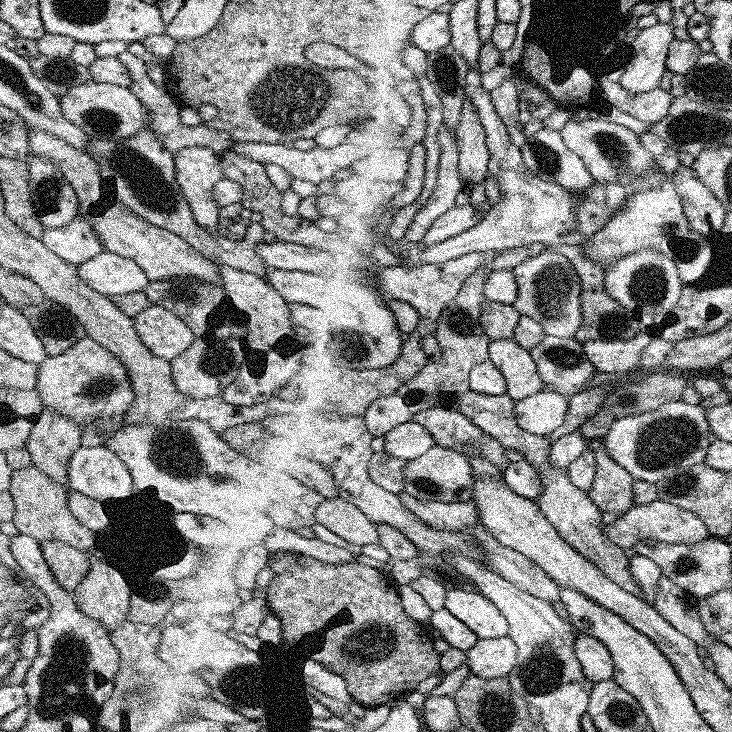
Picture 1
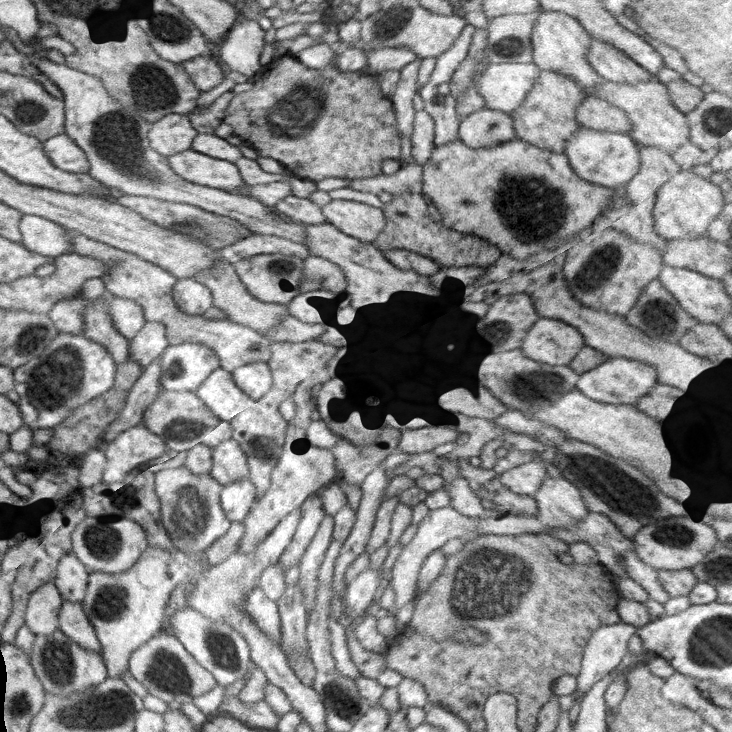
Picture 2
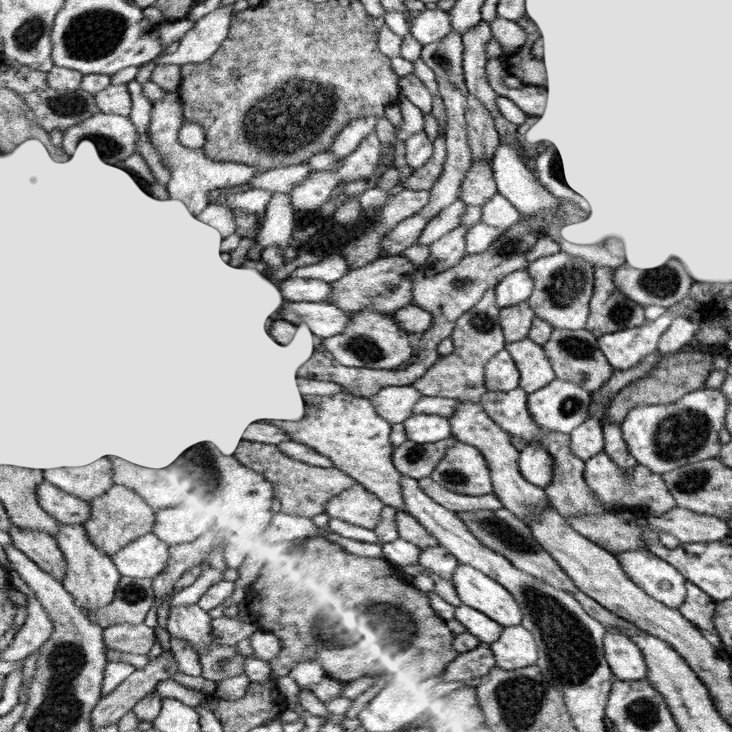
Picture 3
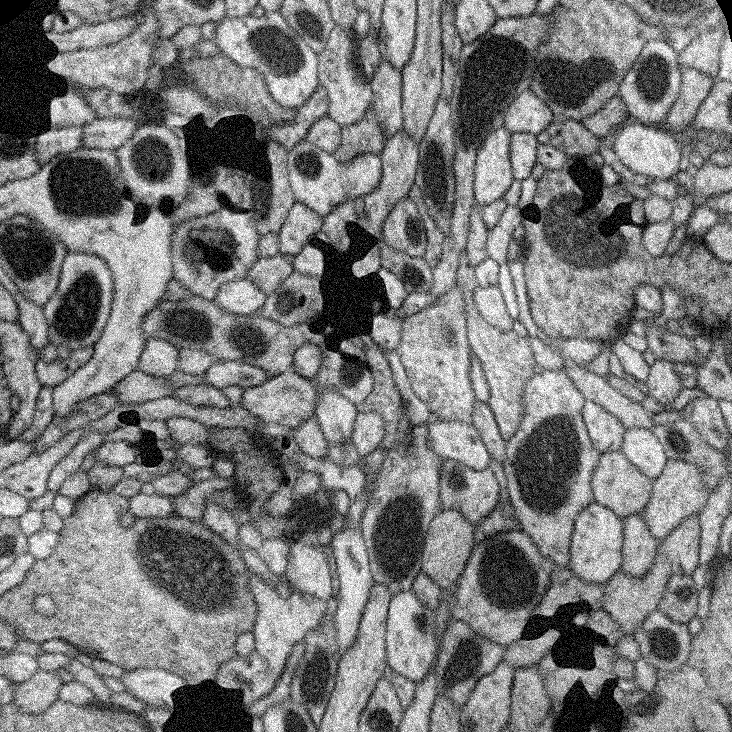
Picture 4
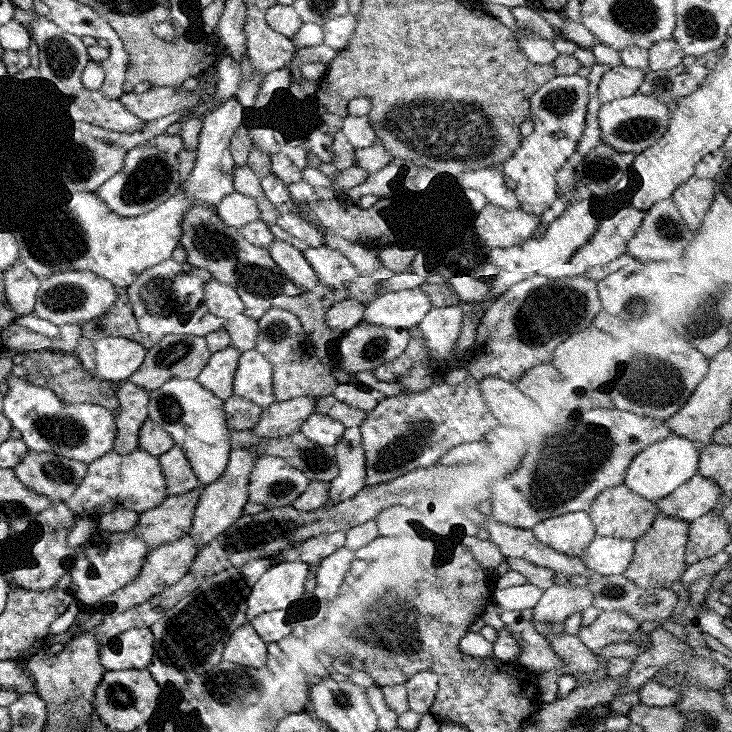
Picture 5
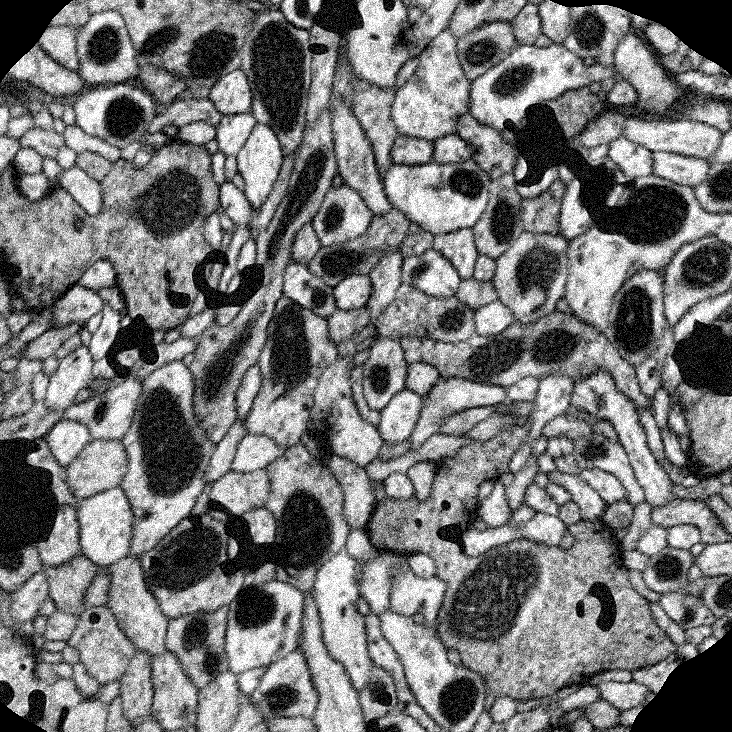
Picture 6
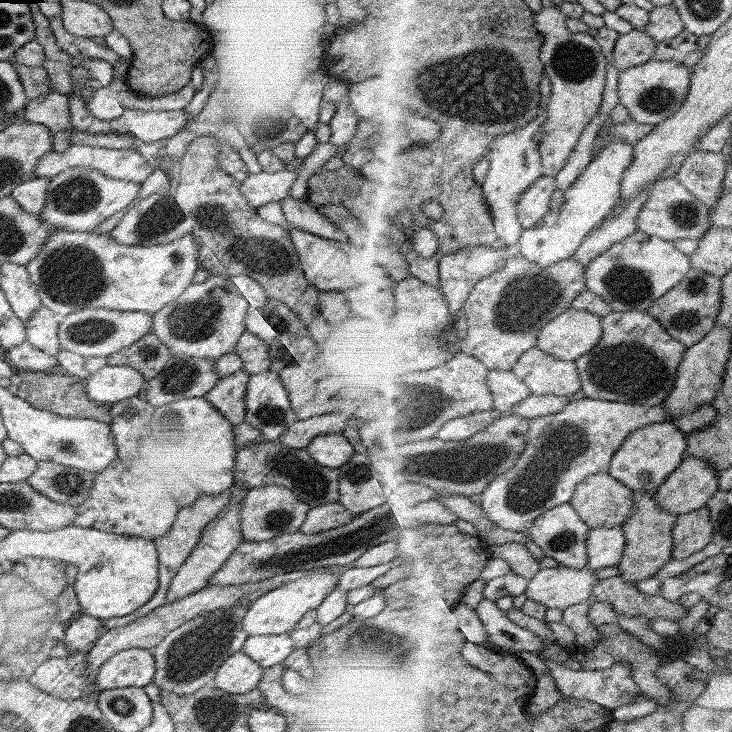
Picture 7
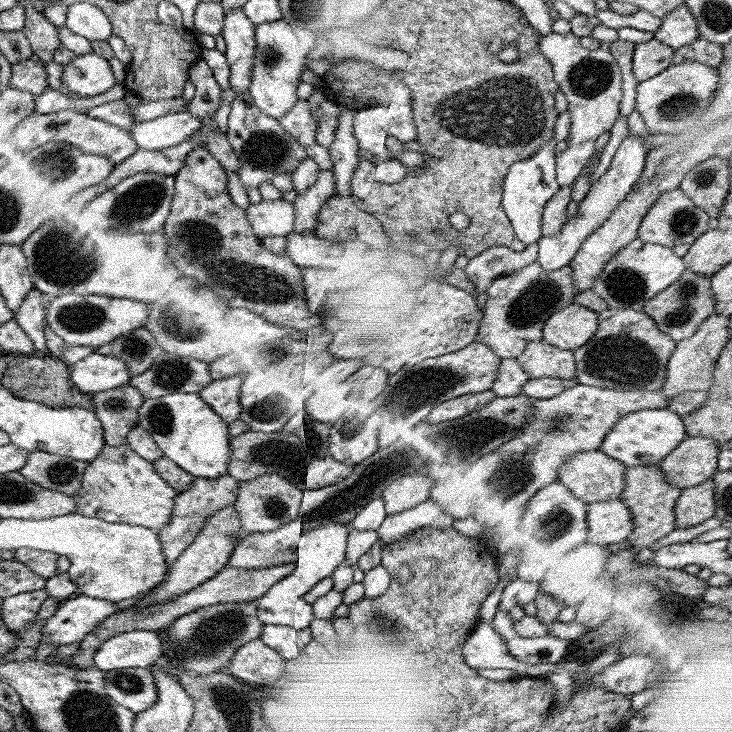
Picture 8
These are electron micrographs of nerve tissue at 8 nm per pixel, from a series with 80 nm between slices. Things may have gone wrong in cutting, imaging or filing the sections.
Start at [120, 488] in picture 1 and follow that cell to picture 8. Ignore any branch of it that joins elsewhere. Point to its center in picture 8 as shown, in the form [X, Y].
[642, 439]

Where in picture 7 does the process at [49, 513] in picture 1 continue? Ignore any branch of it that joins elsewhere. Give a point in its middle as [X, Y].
[720, 444]

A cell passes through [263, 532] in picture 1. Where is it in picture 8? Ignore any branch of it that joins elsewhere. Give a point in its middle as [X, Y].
[572, 423]

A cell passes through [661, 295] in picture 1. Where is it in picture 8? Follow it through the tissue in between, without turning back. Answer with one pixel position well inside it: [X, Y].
[81, 320]

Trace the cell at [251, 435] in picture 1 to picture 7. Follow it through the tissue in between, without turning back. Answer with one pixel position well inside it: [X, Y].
[461, 468]

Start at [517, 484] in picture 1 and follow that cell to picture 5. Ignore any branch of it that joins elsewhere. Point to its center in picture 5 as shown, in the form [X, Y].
[195, 419]

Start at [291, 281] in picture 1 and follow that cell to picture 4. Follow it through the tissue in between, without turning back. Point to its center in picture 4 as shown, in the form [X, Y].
[337, 415]

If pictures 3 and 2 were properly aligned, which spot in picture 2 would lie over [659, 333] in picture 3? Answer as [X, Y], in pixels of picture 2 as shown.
[105, 470]

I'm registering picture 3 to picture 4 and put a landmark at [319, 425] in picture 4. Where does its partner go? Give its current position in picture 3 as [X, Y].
[326, 303]

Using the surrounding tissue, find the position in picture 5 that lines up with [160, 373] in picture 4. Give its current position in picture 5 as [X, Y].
[244, 205]

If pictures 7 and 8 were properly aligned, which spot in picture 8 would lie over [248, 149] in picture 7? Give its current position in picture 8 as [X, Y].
[246, 170]

